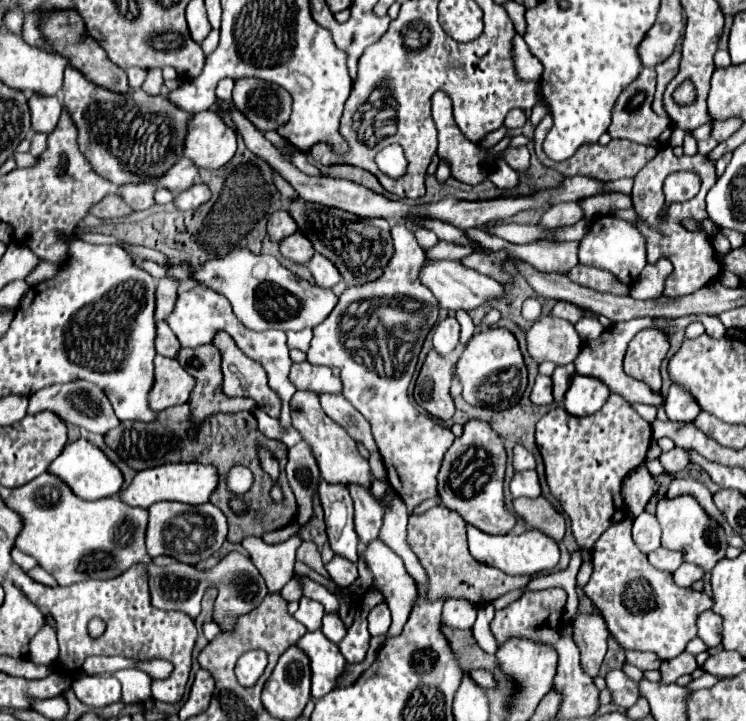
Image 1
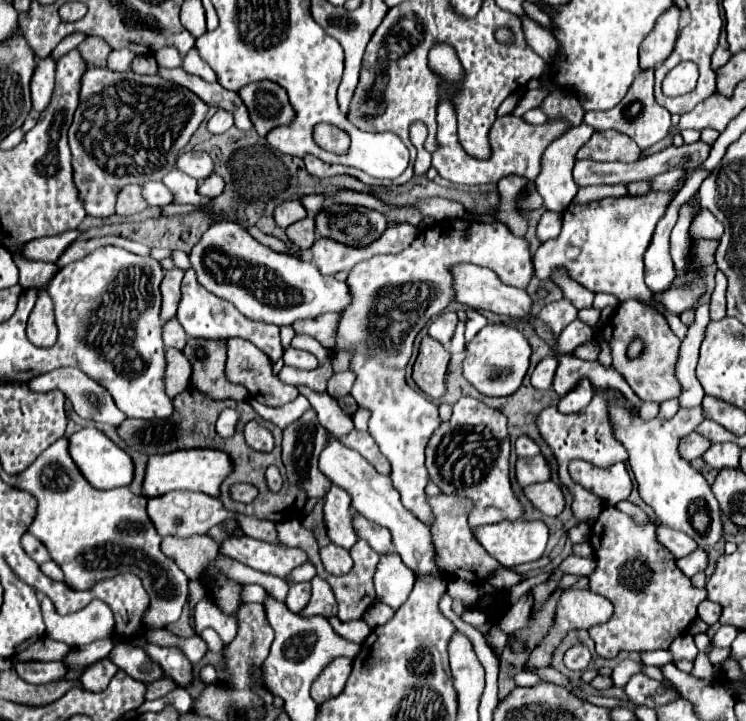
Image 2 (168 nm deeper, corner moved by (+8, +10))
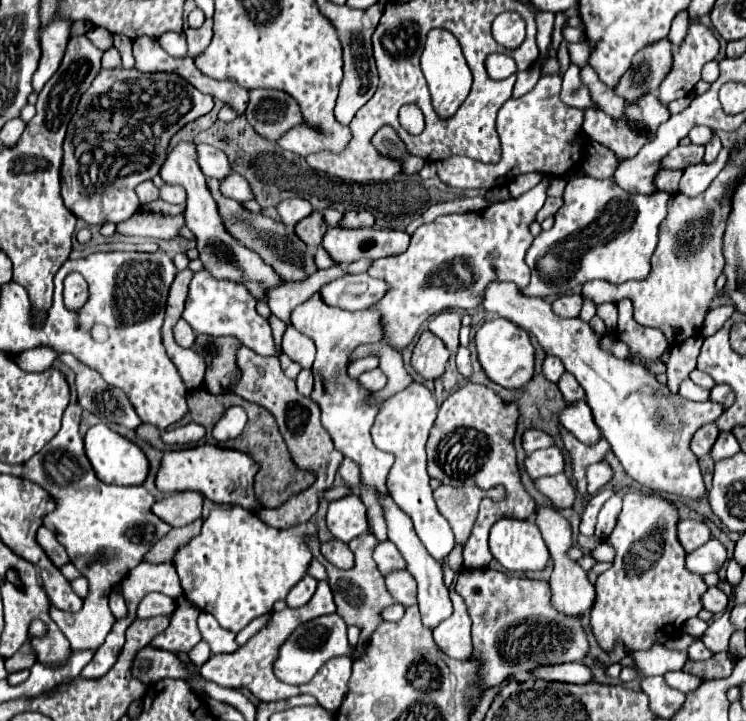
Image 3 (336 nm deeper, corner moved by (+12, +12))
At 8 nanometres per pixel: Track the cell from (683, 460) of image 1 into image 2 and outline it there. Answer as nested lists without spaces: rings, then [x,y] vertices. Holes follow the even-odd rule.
[[[692,432],[692,434],[684,436],[684,438],[680,440],[680,446],[678,446],[680,456],[682,456],[684,460],[700,458],[708,448],[710,448],[710,442],[708,442],[704,436],[696,434],[696,432]]]

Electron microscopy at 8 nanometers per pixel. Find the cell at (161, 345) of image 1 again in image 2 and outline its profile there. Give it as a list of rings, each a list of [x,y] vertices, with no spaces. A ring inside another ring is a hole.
[[[172,318],[172,320],[168,320],[162,326],[162,340],[164,340],[166,348],[178,348],[178,350],[182,350],[184,344],[186,344],[186,340],[188,340],[188,336],[182,332],[178,320]]]

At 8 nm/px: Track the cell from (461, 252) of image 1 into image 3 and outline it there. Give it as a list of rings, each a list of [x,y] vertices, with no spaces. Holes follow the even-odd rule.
[[[328,228],[322,246],[326,252],[346,268],[350,262],[360,258],[384,258],[398,256],[408,250],[410,236],[400,230],[374,230],[374,228]]]

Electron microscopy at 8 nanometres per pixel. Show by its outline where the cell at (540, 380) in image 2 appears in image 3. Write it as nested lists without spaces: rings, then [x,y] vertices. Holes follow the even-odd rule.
[[[546,356],[544,366],[542,366],[542,372],[544,372],[544,376],[546,376],[548,380],[558,382],[560,376],[564,374],[564,364],[562,364],[556,356]]]

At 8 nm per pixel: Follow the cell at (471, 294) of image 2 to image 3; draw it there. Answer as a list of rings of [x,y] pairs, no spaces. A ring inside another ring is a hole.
[[[512,282],[488,284],[482,306],[536,336],[546,354],[560,356],[564,368],[574,374],[584,388],[586,402],[592,408],[598,428],[602,428],[602,436],[608,440],[614,456],[620,460],[628,476],[650,490],[676,492],[690,500],[698,500],[706,494],[698,458],[690,450],[690,440],[698,428],[716,422],[722,416],[724,406],[710,400],[692,402],[680,394],[670,394],[648,368],[630,360],[618,360],[610,352],[602,350],[602,334],[594,332],[588,322],[578,316],[556,316],[550,302],[544,298],[522,296],[518,286]]]

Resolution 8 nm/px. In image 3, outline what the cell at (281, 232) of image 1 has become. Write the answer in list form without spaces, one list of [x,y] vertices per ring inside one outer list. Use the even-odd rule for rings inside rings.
[[[290,198],[290,200],[284,200],[278,204],[278,214],[282,218],[282,222],[288,226],[288,228],[294,228],[302,218],[310,216],[314,212],[312,204],[304,198]]]

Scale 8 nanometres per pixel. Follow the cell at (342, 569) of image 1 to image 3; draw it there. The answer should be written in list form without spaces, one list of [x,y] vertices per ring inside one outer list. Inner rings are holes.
[[[332,538],[332,540],[324,542],[322,548],[320,548],[320,552],[322,552],[322,556],[324,556],[330,564],[334,564],[334,566],[338,566],[338,568],[352,568],[352,564],[354,564],[352,550],[350,550],[348,544],[342,542],[342,540]]]

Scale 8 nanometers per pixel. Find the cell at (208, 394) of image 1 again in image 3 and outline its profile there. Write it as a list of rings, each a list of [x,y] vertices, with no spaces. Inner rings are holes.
[[[198,334],[194,342],[194,350],[200,356],[206,356],[208,372],[204,376],[204,382],[208,386],[208,392],[222,394],[232,382],[240,378],[240,368],[236,364],[236,350],[240,348],[240,340],[234,336],[214,338],[206,334]]]

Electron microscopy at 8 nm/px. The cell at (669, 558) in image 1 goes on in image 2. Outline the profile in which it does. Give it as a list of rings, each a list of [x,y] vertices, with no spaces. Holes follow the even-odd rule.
[[[658,526],[656,538],[658,538],[658,542],[660,542],[664,548],[668,548],[676,558],[682,558],[682,556],[686,556],[686,554],[690,554],[690,552],[694,552],[694,550],[698,548],[696,542],[694,542],[690,536],[686,536],[684,532],[666,528],[666,526]]]

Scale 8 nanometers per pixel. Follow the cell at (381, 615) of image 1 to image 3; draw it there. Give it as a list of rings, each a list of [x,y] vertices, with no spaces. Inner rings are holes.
[[[392,604],[392,606],[388,606],[384,612],[382,612],[382,618],[384,620],[390,620],[390,622],[396,622],[396,620],[400,620],[402,616],[404,616],[404,606],[402,604]]]

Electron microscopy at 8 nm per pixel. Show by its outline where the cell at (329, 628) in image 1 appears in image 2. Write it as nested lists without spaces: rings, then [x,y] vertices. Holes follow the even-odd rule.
[[[336,616],[328,618],[328,622],[332,624],[334,630],[338,630],[338,634],[346,640],[352,640],[354,644],[362,644],[364,638],[370,634],[370,628],[364,620],[348,620],[348,622],[342,622],[338,620]]]

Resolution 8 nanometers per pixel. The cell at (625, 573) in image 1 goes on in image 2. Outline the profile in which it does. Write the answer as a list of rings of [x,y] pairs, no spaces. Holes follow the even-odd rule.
[[[606,506],[600,518],[590,528],[590,546],[596,554],[596,570],[588,576],[590,590],[608,598],[614,604],[614,614],[606,624],[590,628],[590,638],[596,642],[596,654],[602,658],[616,658],[622,650],[666,650],[678,636],[682,636],[690,622],[696,618],[698,604],[706,598],[704,590],[692,586],[690,578],[684,576],[674,556],[656,542],[656,526],[636,526],[616,506]]]

